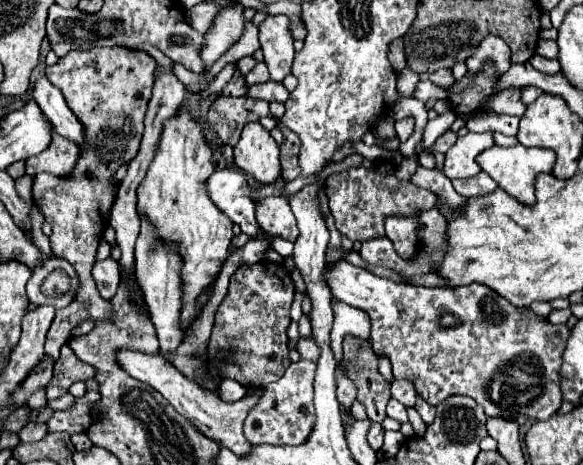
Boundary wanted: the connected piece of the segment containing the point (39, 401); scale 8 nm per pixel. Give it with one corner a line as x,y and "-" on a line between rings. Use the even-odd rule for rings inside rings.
40,389
32,394
29,398
27,405
30,409
40,409
47,406
46,391
45,389

